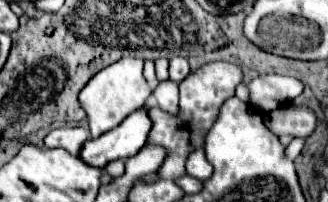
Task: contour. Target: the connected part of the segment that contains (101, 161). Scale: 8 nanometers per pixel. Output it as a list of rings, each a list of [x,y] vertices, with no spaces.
[[[142,106],[132,112],[120,126],[108,130],[100,138],[86,140],[80,158],[90,166],[104,168],[112,160],[134,156],[146,144],[150,130],[152,120],[148,116],[148,108]]]

